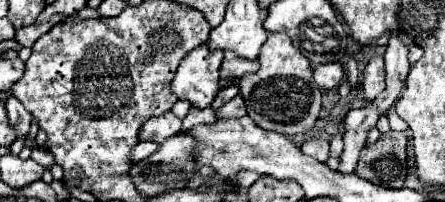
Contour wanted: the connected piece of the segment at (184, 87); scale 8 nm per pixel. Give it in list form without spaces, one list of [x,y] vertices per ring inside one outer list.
[[[207,43],[195,47],[179,63],[179,69],[171,81],[171,91],[179,99],[191,101],[193,107],[209,107],[217,93],[221,61],[223,53],[211,53],[211,49],[207,49]]]

